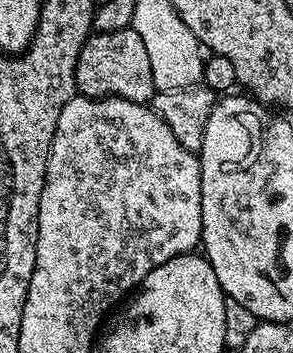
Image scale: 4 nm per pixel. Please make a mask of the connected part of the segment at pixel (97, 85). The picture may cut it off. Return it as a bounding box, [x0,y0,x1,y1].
[75,28,157,103]

